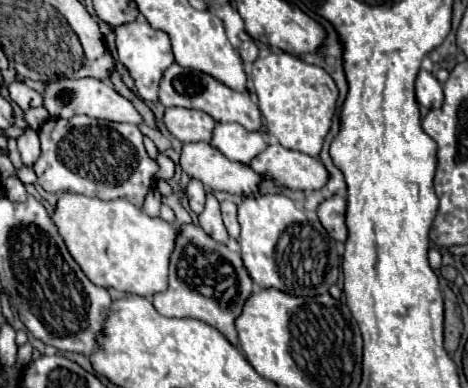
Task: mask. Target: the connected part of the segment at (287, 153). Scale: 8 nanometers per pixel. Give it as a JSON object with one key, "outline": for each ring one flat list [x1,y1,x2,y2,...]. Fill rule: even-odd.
{"outline":[[271,143,259,157,249,163,251,169,273,179,275,185,283,185,289,189,321,189,331,177,325,169,323,161,301,151,285,149,279,143]]}

